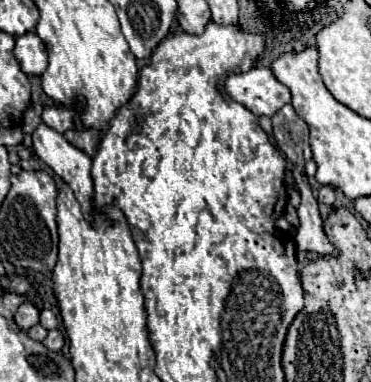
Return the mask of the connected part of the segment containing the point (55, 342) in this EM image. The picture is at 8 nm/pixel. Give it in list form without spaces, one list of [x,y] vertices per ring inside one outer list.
[[[53,329],[53,331],[49,331],[49,335],[45,337],[43,345],[45,345],[47,349],[51,349],[51,351],[61,351],[63,345],[65,345],[65,335],[63,335],[59,329]]]

